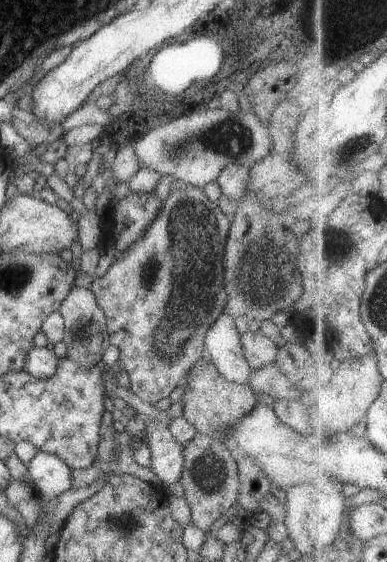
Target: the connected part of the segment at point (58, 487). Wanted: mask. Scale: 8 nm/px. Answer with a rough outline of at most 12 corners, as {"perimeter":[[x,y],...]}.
{"perimeter":[[37,451],[26,466],[38,498],[70,488],[70,469]]}

